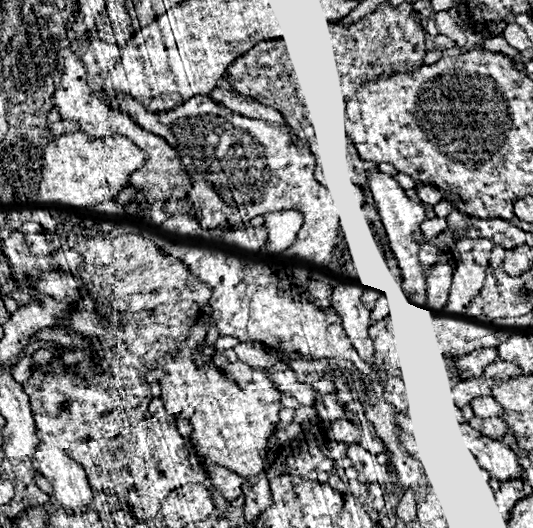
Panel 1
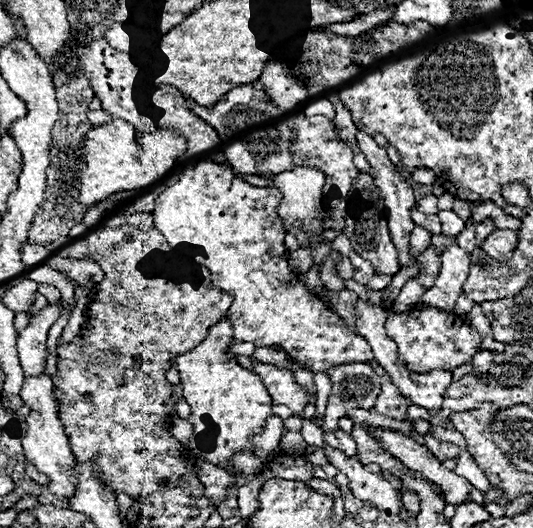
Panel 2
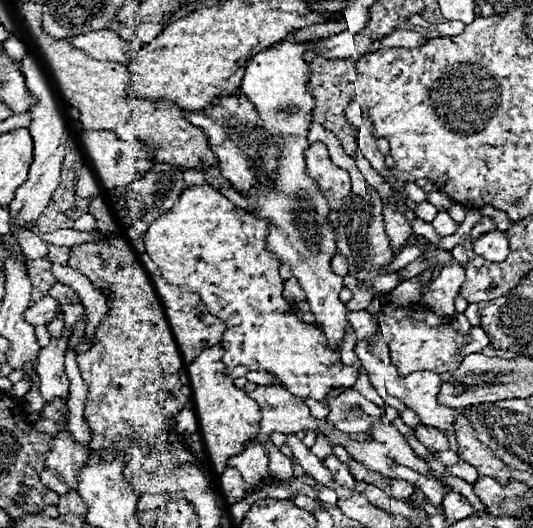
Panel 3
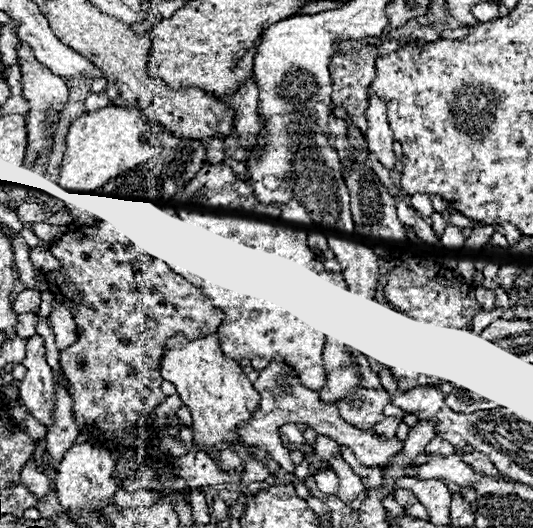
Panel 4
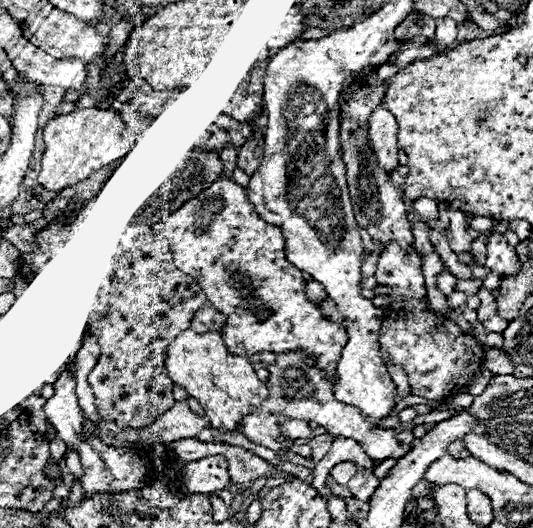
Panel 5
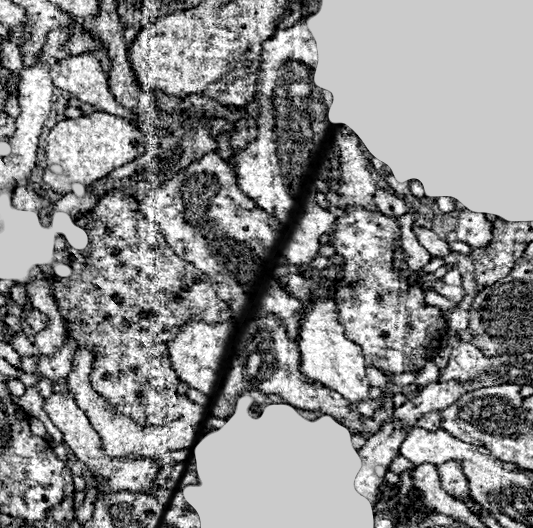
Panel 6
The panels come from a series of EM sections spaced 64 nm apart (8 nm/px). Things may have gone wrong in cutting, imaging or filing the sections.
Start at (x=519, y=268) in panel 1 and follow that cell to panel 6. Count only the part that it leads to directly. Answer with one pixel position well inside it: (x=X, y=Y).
(x=474, y=230)

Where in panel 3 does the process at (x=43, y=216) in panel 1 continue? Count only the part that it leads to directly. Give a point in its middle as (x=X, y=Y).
(x=87, y=224)

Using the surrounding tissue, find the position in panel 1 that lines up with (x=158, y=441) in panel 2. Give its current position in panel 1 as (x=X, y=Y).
(x=163, y=441)

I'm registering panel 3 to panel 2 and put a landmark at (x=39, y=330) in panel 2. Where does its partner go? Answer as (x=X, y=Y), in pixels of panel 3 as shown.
(x=58, y=344)

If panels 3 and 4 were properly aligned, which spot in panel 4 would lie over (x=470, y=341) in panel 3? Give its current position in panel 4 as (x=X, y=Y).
(x=494, y=307)

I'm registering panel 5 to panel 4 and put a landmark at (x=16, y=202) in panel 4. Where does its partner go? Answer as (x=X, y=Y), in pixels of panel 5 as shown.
(x=12, y=194)

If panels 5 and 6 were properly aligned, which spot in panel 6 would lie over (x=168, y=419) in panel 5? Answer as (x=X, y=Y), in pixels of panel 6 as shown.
(x=180, y=427)

